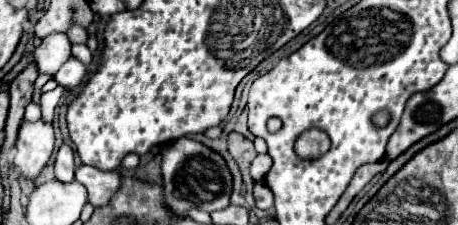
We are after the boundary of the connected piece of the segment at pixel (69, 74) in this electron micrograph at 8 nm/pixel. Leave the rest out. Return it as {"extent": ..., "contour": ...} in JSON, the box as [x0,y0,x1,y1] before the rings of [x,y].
{"extent":[55,57,85,89],"contour":[[[69,57],[69,61],[65,61],[65,65],[55,73],[55,81],[67,89],[73,89],[83,81],[83,75],[85,75],[85,65],[79,59]]]}

